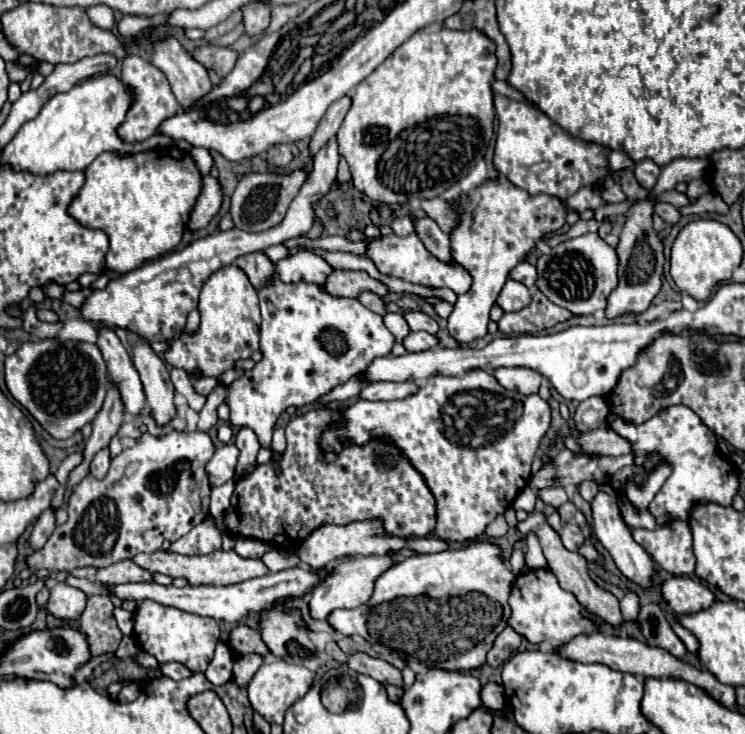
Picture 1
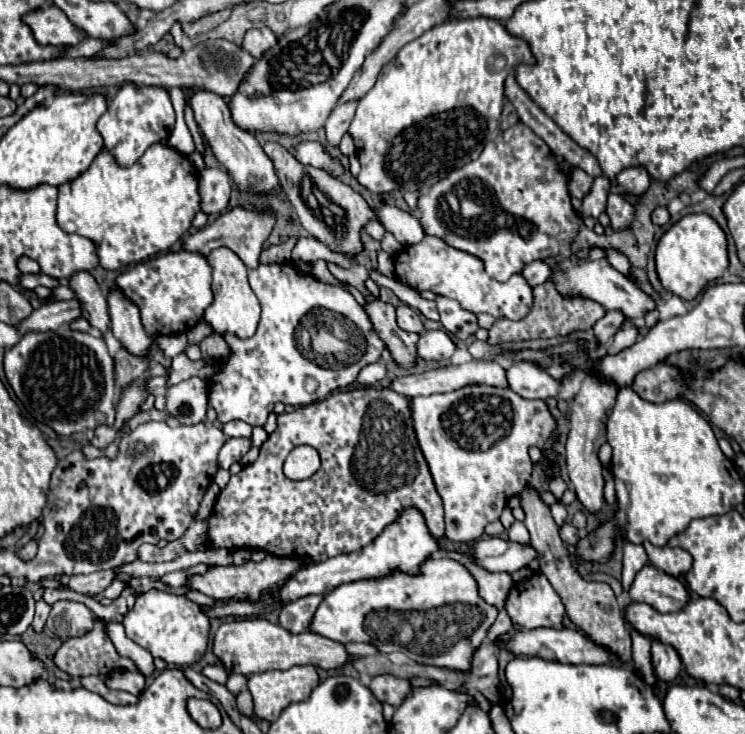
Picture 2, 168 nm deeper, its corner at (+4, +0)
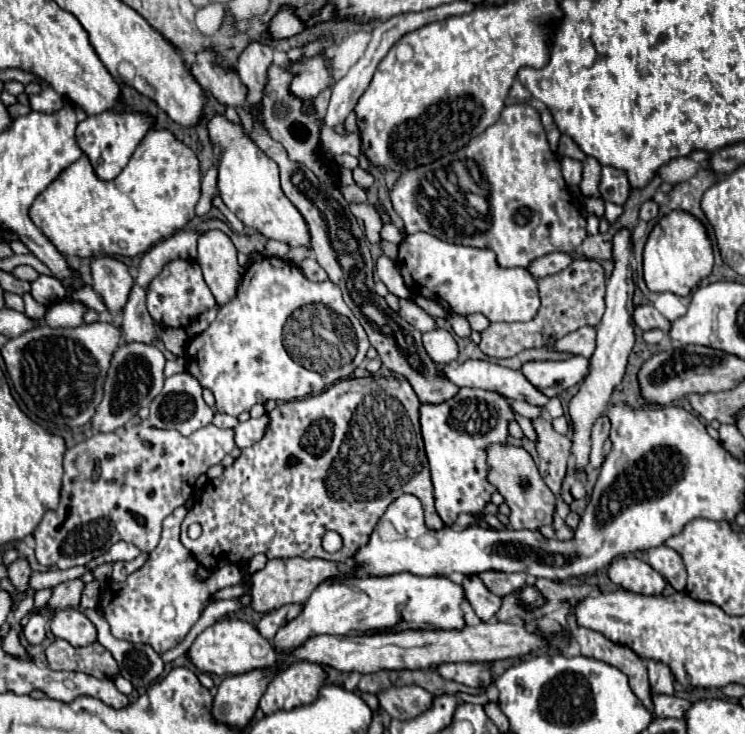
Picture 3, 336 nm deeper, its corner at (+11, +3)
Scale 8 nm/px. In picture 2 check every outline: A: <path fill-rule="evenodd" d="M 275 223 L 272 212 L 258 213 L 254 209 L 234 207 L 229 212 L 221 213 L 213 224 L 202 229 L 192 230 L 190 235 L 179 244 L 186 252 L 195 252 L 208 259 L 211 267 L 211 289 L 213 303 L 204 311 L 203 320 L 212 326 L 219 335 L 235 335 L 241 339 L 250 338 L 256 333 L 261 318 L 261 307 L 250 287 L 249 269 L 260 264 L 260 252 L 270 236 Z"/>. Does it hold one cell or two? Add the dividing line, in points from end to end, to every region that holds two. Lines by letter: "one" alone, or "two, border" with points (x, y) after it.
A: two, border (207, 257), (215, 247), (223, 245), (229, 247), (248, 269)

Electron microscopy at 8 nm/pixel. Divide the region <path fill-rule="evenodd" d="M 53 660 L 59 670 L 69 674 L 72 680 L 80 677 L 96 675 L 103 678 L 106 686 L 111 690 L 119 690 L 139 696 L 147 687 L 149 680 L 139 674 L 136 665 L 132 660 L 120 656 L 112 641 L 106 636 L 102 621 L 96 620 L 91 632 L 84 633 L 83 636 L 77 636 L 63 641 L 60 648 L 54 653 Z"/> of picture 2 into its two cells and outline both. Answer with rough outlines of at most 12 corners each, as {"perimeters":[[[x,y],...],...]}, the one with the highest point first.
{"perimeters":[[[102,621],[63,641],[53,660],[72,680],[136,672]],[[114,671],[104,679],[111,690],[139,696],[149,680],[138,671]]]}

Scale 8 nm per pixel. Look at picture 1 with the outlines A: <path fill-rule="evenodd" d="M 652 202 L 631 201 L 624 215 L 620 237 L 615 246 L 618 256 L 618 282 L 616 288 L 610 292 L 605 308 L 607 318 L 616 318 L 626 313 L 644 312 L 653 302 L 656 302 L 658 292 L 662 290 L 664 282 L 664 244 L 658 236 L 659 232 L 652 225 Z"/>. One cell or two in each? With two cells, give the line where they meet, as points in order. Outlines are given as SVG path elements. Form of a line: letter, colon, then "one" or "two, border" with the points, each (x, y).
A: one

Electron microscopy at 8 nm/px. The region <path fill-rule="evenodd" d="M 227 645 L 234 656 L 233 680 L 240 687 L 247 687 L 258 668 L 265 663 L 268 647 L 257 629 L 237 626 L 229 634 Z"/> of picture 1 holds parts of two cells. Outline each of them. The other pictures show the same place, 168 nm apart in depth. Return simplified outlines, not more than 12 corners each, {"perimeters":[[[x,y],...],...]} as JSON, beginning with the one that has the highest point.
{"perimeters":[[[240,625],[227,645],[234,657],[268,656],[257,629]],[[234,657],[233,680],[247,687],[266,657]]]}

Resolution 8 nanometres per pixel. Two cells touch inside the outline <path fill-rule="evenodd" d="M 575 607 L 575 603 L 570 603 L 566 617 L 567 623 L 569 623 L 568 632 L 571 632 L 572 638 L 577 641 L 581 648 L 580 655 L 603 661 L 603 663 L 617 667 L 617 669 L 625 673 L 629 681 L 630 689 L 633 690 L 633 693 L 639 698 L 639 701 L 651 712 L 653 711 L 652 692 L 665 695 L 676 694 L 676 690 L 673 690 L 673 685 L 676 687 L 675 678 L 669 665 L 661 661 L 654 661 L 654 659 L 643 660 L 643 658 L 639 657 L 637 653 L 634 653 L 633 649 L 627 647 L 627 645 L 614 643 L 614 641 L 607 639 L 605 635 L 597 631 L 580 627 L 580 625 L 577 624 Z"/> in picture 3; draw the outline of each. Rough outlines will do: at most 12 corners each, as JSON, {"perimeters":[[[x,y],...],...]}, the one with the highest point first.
{"perimeters":[[[575,603],[566,617],[580,655],[625,673],[630,689],[652,712],[646,660],[577,624]],[[649,659],[646,669],[652,692],[676,694],[669,665]]]}

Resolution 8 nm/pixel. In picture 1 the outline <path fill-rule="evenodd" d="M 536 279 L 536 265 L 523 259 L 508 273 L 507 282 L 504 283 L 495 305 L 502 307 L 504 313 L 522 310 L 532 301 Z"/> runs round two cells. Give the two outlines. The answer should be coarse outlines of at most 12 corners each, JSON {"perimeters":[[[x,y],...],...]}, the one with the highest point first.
{"perimeters":[[[523,259],[508,273],[507,280],[534,290],[536,265]],[[515,280],[504,283],[495,305],[518,312],[532,290]]]}

